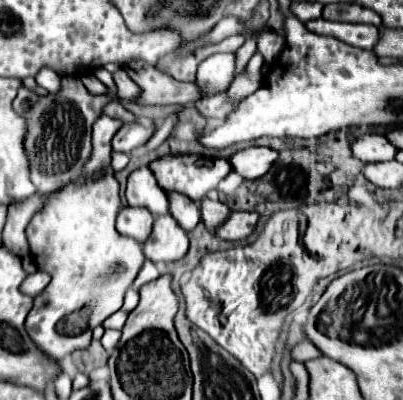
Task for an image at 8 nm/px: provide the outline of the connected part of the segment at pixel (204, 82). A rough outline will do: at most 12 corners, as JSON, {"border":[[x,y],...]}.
{"border":[[212,54],[198,66],[202,98],[228,90],[236,54]]}

